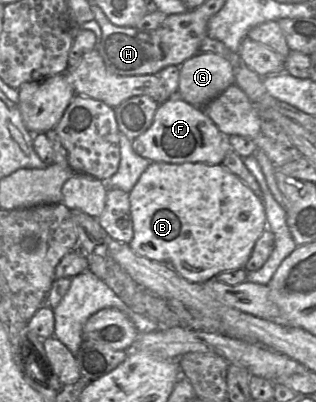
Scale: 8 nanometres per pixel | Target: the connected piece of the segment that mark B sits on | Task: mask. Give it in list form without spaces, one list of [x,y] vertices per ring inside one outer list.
[[[153,162],[129,192],[129,200],[133,221],[130,247],[140,256],[169,264],[190,282],[204,283],[223,271],[244,268],[257,239],[267,229],[261,198],[222,164]]]

